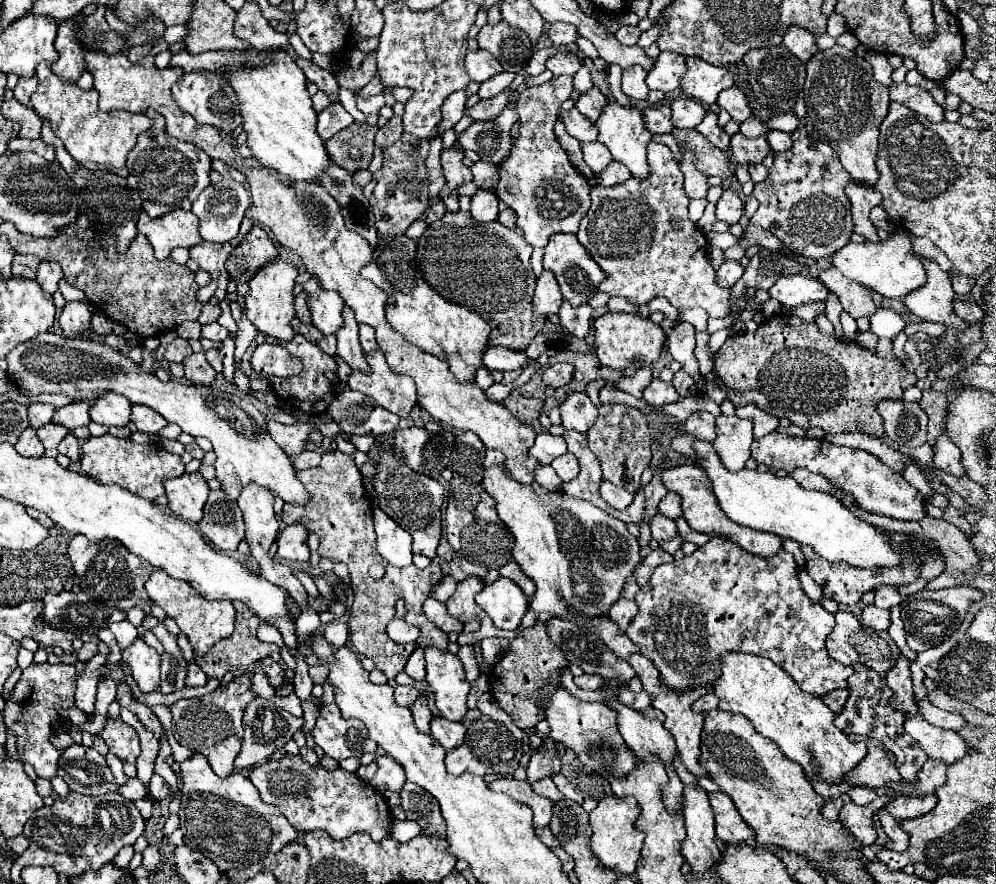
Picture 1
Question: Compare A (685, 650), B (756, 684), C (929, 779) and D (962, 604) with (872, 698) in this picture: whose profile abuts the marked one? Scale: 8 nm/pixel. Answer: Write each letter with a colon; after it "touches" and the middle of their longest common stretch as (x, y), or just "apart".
A: touches (849, 677)
B: touches (838, 727)
C: touches (917, 774)
D: apart

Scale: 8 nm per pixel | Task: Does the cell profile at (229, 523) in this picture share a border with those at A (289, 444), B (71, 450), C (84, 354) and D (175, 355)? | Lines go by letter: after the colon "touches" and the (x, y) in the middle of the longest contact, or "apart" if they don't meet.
A: apart
B: apart
C: touches (227, 496)
D: apart

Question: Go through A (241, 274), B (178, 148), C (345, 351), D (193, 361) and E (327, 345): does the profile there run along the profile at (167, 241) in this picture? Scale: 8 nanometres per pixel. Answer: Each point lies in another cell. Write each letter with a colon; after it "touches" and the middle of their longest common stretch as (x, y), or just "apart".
A: apart
B: touches (164, 214)
C: apart
D: apart
E: apart

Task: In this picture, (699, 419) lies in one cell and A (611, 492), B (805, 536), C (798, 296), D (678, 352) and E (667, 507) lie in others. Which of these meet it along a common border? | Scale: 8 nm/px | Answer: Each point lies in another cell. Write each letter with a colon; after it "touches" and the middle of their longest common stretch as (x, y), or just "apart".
A: apart
B: touches (705, 439)
C: apart
D: apart
E: apart

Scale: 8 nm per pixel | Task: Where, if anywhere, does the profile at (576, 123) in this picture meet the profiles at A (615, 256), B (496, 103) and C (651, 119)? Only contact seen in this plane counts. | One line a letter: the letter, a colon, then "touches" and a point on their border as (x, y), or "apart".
A: apart
B: apart
C: apart

